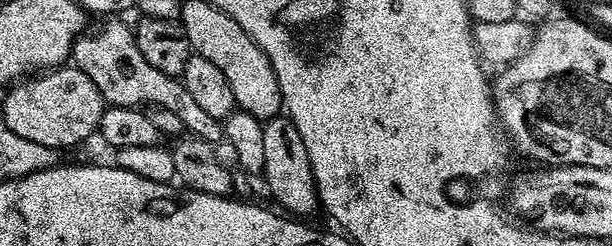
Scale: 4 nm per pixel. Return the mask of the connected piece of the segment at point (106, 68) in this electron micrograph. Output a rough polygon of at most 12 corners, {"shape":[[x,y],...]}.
{"shape":[[106,18],[73,43],[72,66],[108,106],[171,109],[214,145],[222,120]]}

